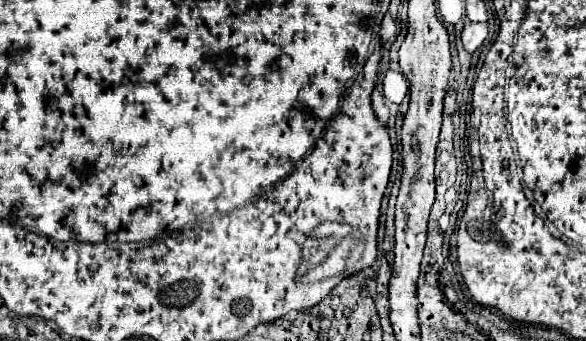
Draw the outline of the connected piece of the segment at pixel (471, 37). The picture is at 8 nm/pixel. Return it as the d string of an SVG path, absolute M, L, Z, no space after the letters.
M464 22L464 30L462 30L462 46L468 52L474 52L484 38L488 36L488 24L486 22Z

